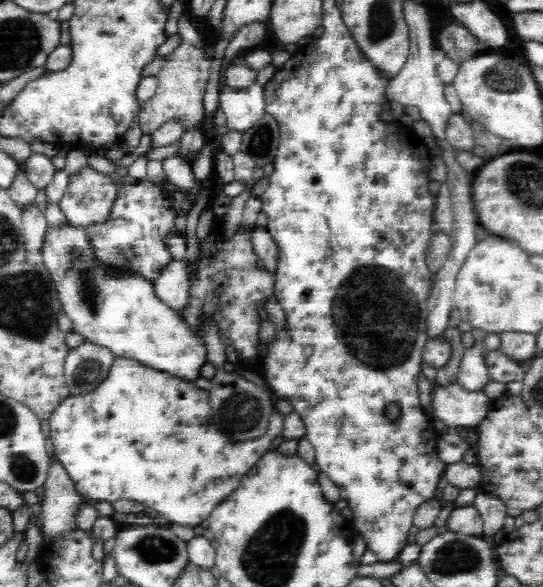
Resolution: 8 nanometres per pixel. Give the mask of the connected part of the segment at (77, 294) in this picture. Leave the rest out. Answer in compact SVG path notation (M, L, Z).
M64 224L48 226L41 250L41 263L47 268L52 283L57 290L61 308L73 324L73 332L82 335L86 341L112 351L117 357L131 358L144 366L172 374L187 381L199 378L200 369L207 362L207 351L203 336L179 314L162 302L155 293L154 287L142 277L120 277L110 275L96 263L90 243L84 234L84 228Z

